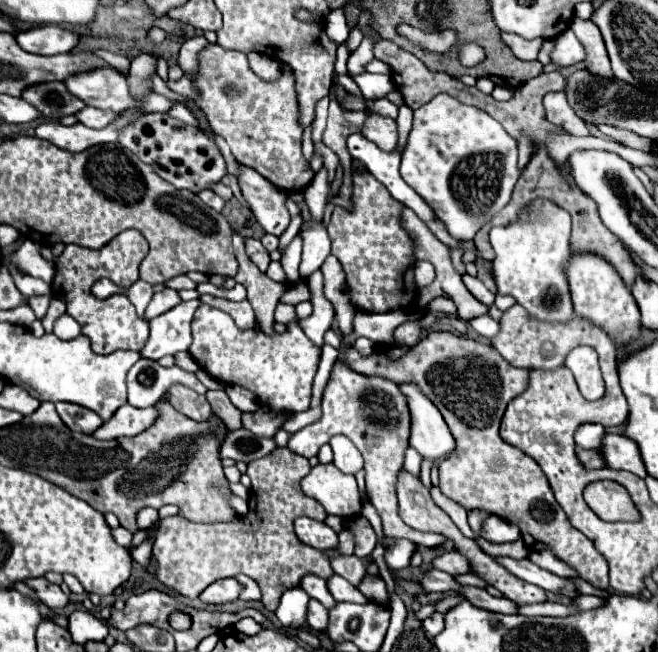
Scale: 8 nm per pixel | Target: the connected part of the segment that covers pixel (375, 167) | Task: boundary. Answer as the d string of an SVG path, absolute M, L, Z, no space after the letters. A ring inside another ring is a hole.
M352 134L350 138L348 138L348 152L350 152L350 156L352 158L356 158L356 160L360 160L360 162L364 162L366 164L366 168L368 168L368 172L374 176L374 178L378 178L378 182L382 182L386 188L388 188L388 192L398 200L398 202L402 202L404 206L408 206L408 208L412 208L416 214L418 214L418 218L420 220L424 220L426 222L426 226L434 232L434 236L440 240L440 242L444 242L446 246L462 246L464 250L472 250L472 248L476 248L474 246L474 242L458 242L458 240L454 240L448 232L446 232L446 228L444 228L444 224L434 216L434 212L430 210L430 206L402 180L402 176L400 176L400 172L398 172L398 166L400 166L400 154L394 150L394 152L384 152L384 150L380 150L376 144L372 144L372 142L366 142L366 138L362 136L362 134Z

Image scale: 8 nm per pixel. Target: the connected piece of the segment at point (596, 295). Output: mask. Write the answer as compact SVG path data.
M572 252L566 262L566 278L570 286L570 296L574 304L574 312L590 318L596 326L604 328L614 340L616 348L622 348L630 340L640 334L640 310L630 288L616 274L614 266L610 266L602 256L594 252Z

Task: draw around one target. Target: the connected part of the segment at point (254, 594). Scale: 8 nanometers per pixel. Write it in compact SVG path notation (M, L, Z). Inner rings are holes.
M238 576L236 580L242 584L240 600L244 600L244 602L248 602L248 600L260 600L260 588L258 588L258 584L256 584L252 578L248 578L248 576Z

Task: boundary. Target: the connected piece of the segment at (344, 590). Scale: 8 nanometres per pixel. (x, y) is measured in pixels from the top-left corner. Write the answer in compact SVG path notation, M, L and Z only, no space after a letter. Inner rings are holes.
M336 574L328 580L328 590L336 598L336 602L356 602L356 604L368 602L368 598L358 588L354 588L348 580L344 580Z

